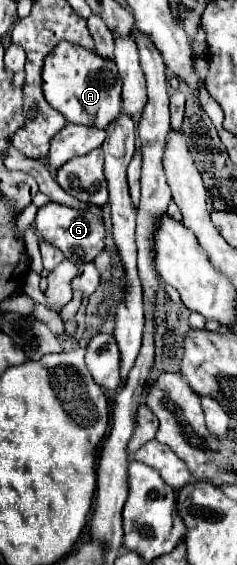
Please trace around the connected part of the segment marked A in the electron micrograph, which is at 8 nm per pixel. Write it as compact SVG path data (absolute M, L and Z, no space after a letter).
M60 42L44 62L42 88L48 104L64 114L72 124L106 128L122 114L122 78L112 58L102 58L94 50L72 42Z

